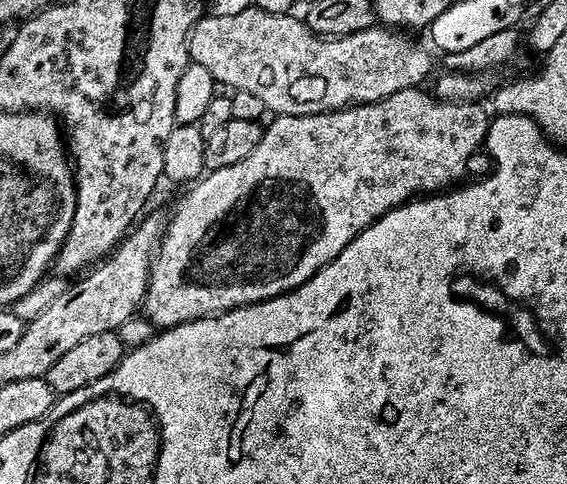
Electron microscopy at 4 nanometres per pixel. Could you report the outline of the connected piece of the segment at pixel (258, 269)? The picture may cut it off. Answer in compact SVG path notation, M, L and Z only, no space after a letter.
M417 86L398 90L396 94L390 94L378 102L353 104L339 108L336 112L319 112L309 116L276 116L272 121L267 121L262 142L254 146L251 154L246 154L242 162L234 162L234 166L226 166L222 170L214 170L201 176L187 189L189 192L181 198L180 205L172 212L172 217L170 215L167 217L164 235L161 236L160 243L150 260L148 289L144 295L142 316L150 323L157 324L155 326L157 329L163 330L191 320L218 316L222 312L229 312L247 304L273 300L283 292L293 292L311 276L318 274L322 266L338 258L338 254L342 254L342 250L346 250L346 246L350 246L350 242L354 242L354 238L362 234L364 228L369 228L375 220L382 218L390 210L408 203L409 200L423 198L429 194L440 194L459 185L465 179L463 176L468 172L468 163L471 162L476 147L479 149L483 145L484 135L488 132L490 123L489 113L483 103L450 102L437 98L431 91L423 92L424 90L423 87Z

